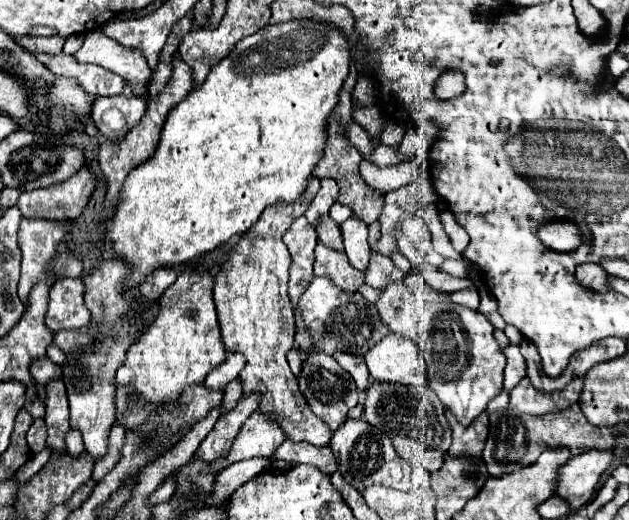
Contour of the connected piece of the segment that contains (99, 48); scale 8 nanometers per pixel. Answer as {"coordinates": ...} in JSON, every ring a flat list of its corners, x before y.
{"coordinates":[[91,31,85,34,85,43,75,53,79,61,91,61,97,65,105,65,107,69,120,75,132,85,133,93,143,97,145,83,151,77,145,57,135,49,125,49,117,41,109,39,103,31]]}

